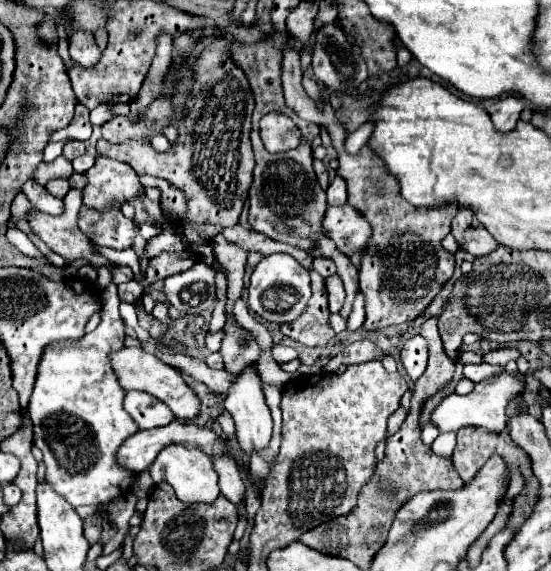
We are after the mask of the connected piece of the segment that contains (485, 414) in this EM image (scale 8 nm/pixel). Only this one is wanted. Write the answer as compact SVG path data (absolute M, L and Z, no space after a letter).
M502 371L500 375L494 375L486 381L476 383L474 391L468 395L452 393L452 395L444 397L440 401L440 405L432 411L430 423L434 423L440 433L458 431L458 429L468 427L468 425L480 425L480 427L486 427L490 431L502 431L506 425L506 405L514 395L518 395L522 391L524 391L524 385L508 371Z

